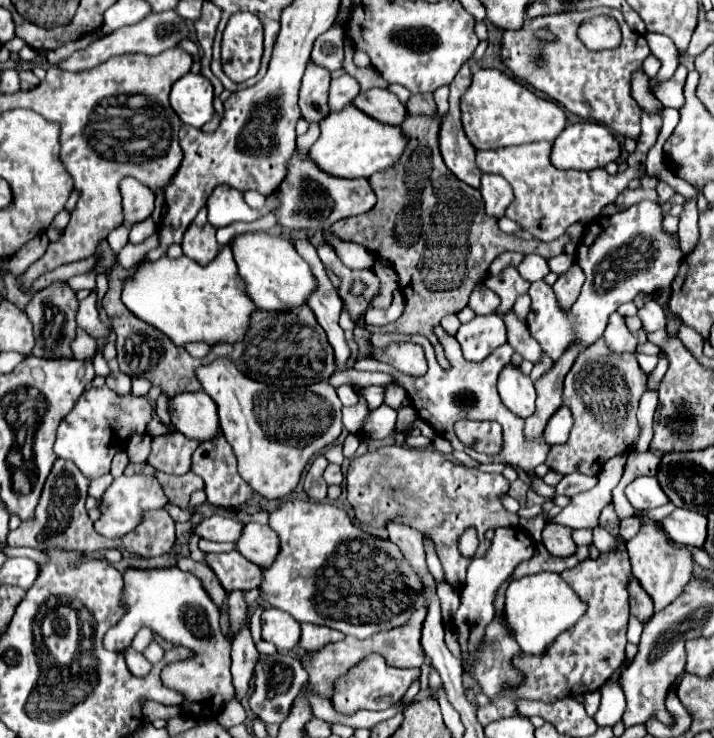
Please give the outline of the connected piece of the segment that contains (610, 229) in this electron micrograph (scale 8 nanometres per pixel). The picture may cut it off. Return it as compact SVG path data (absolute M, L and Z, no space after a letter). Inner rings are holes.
M646 200L646 202L630 206L628 210L620 212L620 214L610 216L610 218L596 218L594 222L588 224L588 230L586 230L586 234L584 234L584 238L582 238L582 242L578 246L578 266L584 270L586 282L582 286L582 292L580 292L576 304L572 306L570 312L560 310L552 287L548 286L544 280L534 282L530 286L530 292L528 292L530 298L532 298L532 304L530 304L530 312L526 316L530 334L538 340L542 350L552 360L558 360L568 350L568 346L572 346L574 342L580 344L582 350L584 350L590 344L594 344L598 338L602 338L608 316L620 304L632 302L638 294L652 296L652 294L658 294L660 290L670 290L670 284L672 284L672 280L676 276L676 270L678 270L682 258L684 258L684 254L680 250L678 236L664 234L662 210L660 210L660 206L656 202Z

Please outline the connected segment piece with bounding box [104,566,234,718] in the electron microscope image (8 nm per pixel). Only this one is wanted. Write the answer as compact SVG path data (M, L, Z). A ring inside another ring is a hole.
M178 566L170 568L126 568L122 606L126 608L120 622L106 632L104 648L110 652L124 652L131 645L140 628L150 628L160 638L174 646L194 650L194 658L174 662L168 666L168 686L184 694L182 710L196 718L212 718L234 696L230 676L230 642L220 630L220 608L202 590L202 582Z

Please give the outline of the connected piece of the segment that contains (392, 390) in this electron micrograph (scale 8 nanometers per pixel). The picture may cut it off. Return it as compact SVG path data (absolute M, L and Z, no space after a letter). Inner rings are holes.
M386 386L386 400L384 400L388 406L392 406L394 410L400 410L402 406L410 406L410 398L408 394L398 388L398 386Z

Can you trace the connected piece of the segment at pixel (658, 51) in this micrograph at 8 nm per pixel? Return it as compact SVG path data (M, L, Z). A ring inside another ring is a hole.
M644 34L648 40L648 46L652 50L652 54L662 62L660 72L656 74L656 78L650 78L650 92L654 92L654 88L658 86L658 82L666 82L666 78L672 76L672 72L676 72L678 68L678 50L674 46L674 42L668 36L660 36L660 34Z

